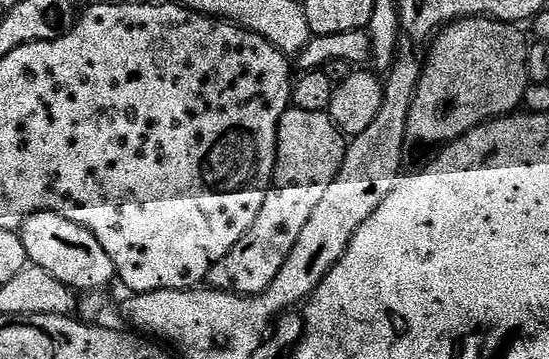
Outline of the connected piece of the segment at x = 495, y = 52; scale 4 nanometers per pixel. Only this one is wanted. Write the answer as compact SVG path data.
M459 18L448 23L430 41L431 53L427 56L427 65L419 72L413 106L409 110L406 143L408 149L431 148L434 144L446 146L452 140L461 139L478 124L485 124L518 109L515 107L522 102L523 95L526 94L527 88L529 89L527 53L511 48L511 32L507 28L510 27L506 23L490 18Z

